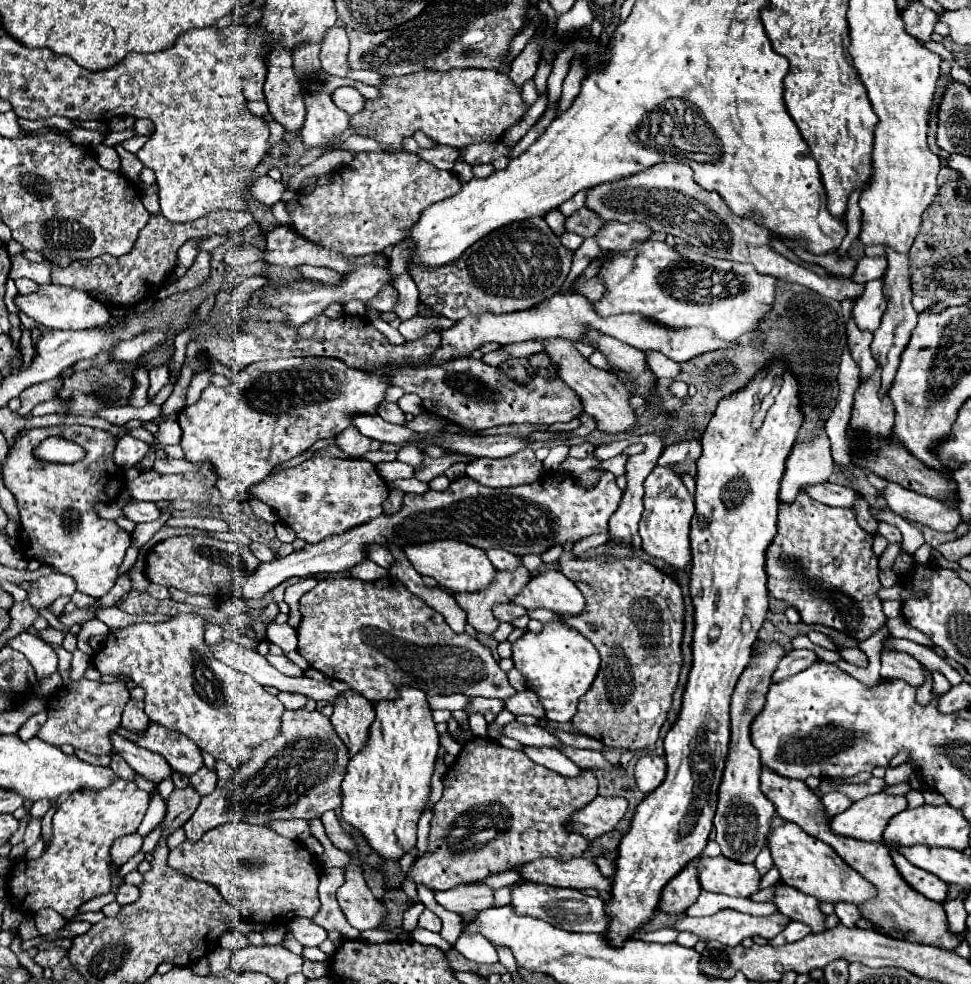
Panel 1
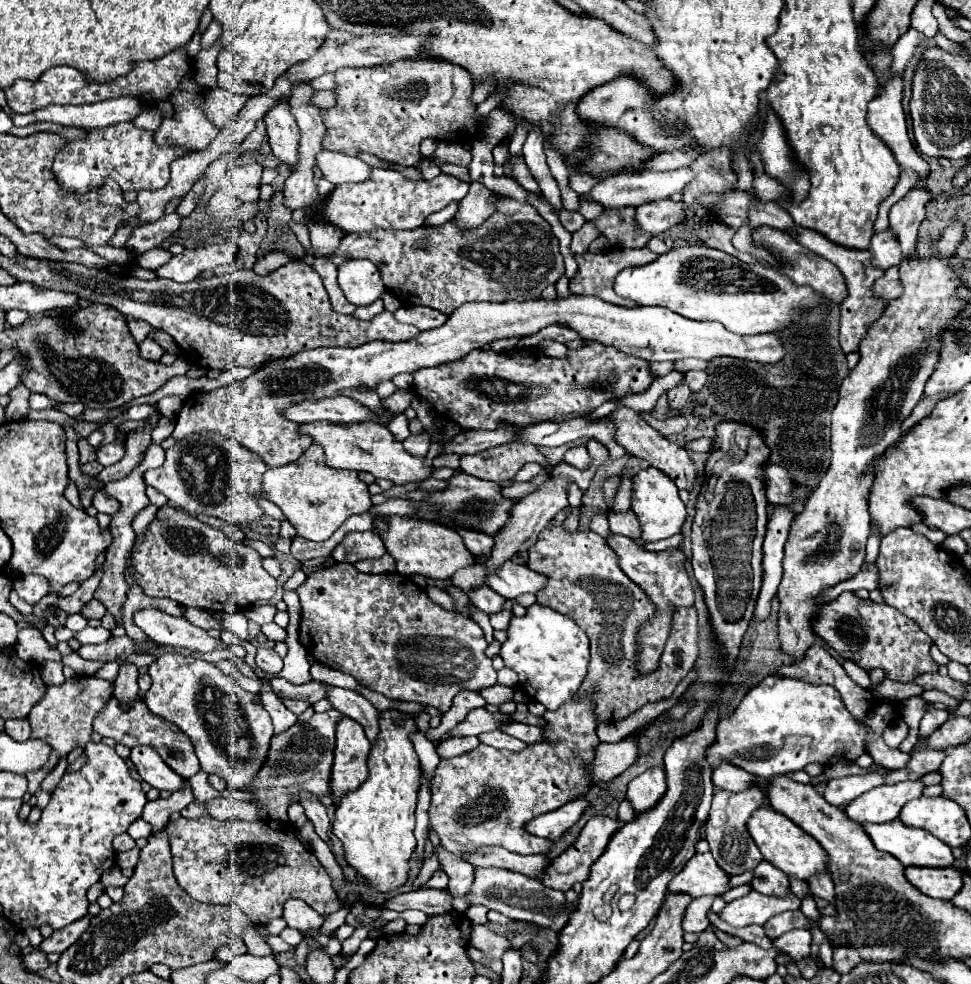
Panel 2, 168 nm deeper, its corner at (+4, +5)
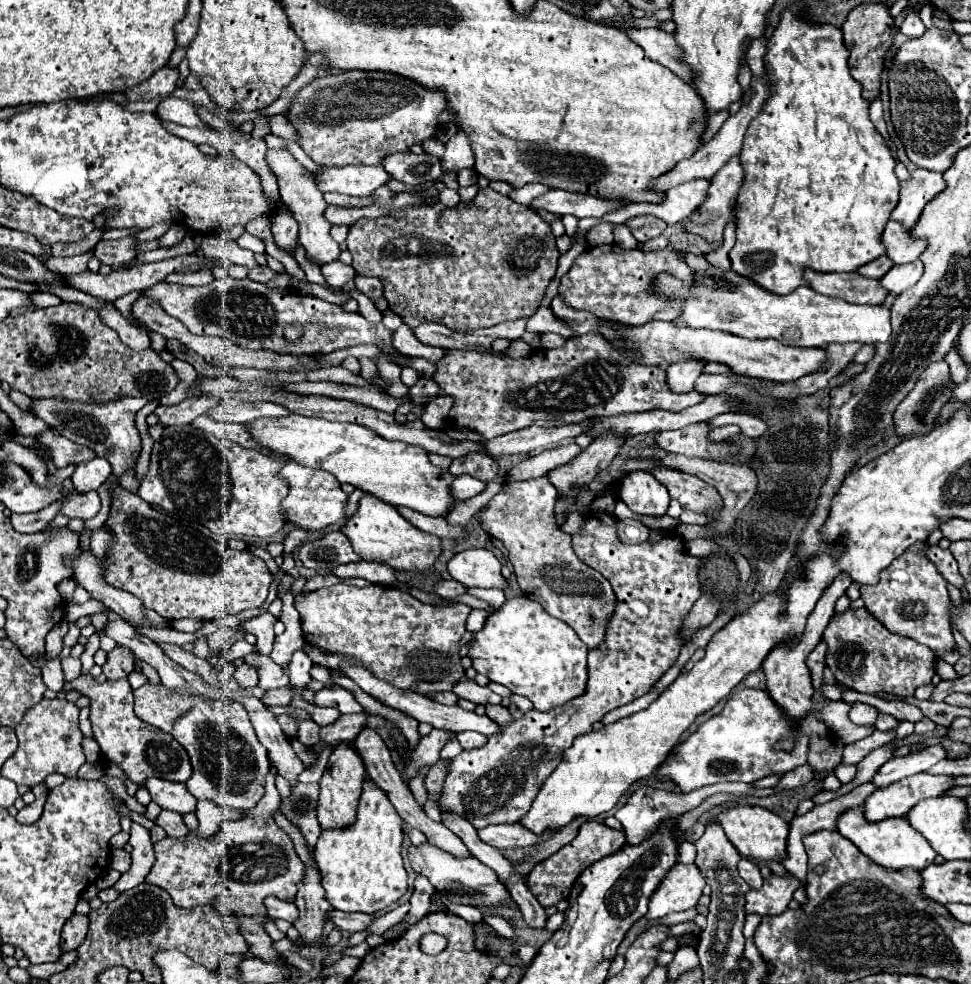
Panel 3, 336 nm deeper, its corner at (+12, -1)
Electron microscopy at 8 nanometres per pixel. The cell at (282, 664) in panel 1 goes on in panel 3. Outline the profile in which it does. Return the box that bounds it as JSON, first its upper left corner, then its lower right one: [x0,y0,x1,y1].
[234,664,258,688]

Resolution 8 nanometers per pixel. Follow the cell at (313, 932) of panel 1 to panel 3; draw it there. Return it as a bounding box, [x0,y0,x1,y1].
[264,896,298,922]

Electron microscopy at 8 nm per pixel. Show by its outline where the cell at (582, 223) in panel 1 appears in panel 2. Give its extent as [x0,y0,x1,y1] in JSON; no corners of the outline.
[592,208,650,248]

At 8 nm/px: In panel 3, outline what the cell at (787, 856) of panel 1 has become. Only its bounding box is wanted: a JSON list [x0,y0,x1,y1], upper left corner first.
[714,804,788,862]

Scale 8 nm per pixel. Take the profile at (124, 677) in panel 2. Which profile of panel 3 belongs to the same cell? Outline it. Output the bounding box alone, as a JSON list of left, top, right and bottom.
[102,646,134,680]

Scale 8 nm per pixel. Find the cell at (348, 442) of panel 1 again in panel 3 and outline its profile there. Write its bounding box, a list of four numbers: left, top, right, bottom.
[244,414,454,516]

